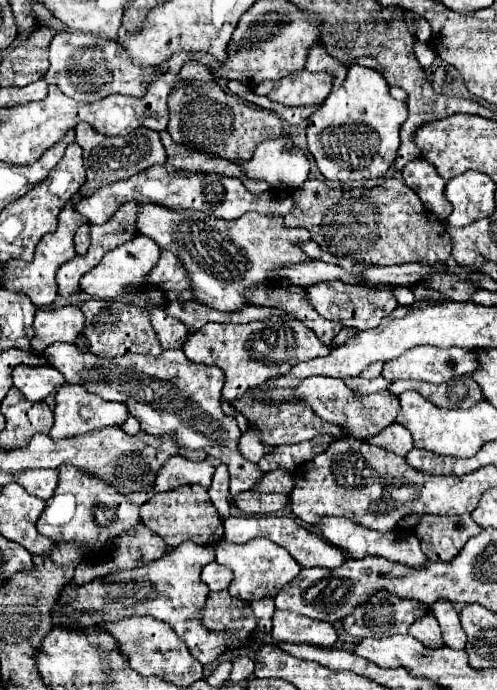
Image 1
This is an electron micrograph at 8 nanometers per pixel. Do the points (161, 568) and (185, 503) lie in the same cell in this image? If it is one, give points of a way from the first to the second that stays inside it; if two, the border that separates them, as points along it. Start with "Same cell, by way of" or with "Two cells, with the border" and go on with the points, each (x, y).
Two cells, with the border (169, 548), (179, 547), (182, 543), (185, 543), (186, 541), (191, 541), (197, 543), (198, 545), (211, 546)

